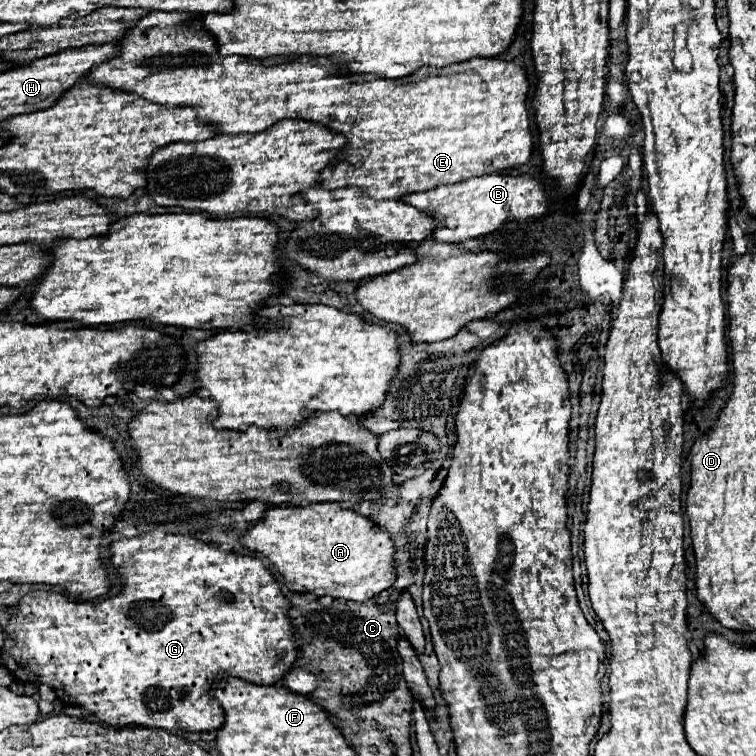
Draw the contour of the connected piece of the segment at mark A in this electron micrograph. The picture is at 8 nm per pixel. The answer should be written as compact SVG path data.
M323 502L323 504L309 504L307 508L303 508L303 506L291 506L291 504L271 506L269 510L265 510L265 514L263 514L261 520L257 520L255 524L251 524L251 526L243 532L241 544L243 544L245 548L253 550L253 552L263 554L263 556L277 568L277 572L283 576L285 586L289 586L291 592L309 592L309 594L315 594L315 596L331 596L331 598L343 598L343 600L353 600L353 602L367 602L371 596L375 596L375 594L379 594L381 590L389 588L389 586L393 584L393 580L395 580L395 566L393 566L393 562L395 562L395 558L393 558L395 548L393 548L391 536L389 536L383 528L379 528L371 518L361 516L361 514L349 510L349 508L345 510L345 508L341 508L339 504Z

